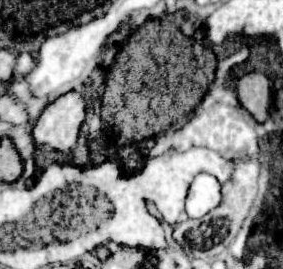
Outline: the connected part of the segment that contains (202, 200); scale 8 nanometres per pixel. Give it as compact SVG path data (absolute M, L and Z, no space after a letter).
M200 173L190 185L188 199L186 199L186 213L188 217L198 219L208 211L212 211L220 203L220 199L222 195L220 195L218 179L214 175Z

